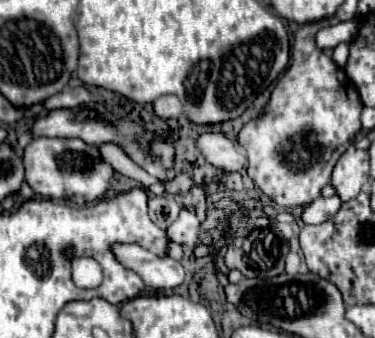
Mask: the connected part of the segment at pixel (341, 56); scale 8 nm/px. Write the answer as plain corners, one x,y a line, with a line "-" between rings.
341,42
341,44
333,50
333,62
343,68
343,66
347,64
347,60
349,60
349,44

